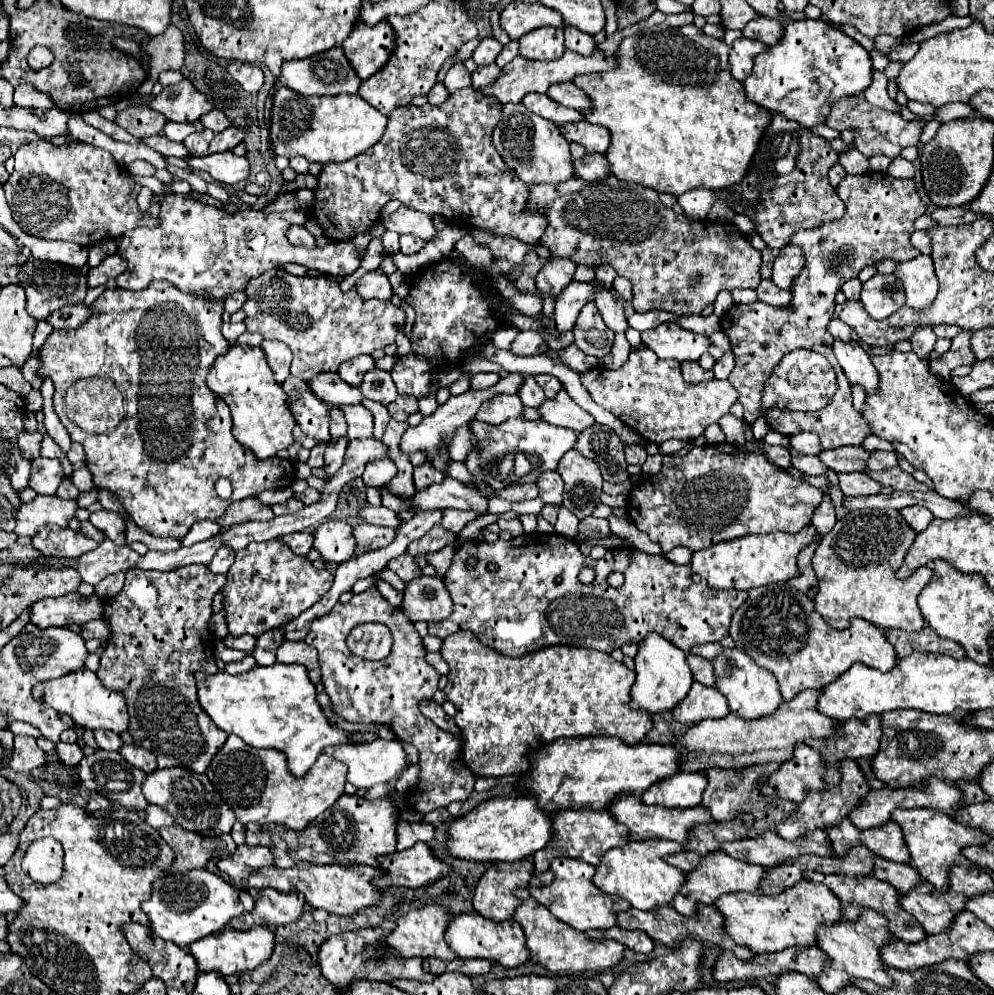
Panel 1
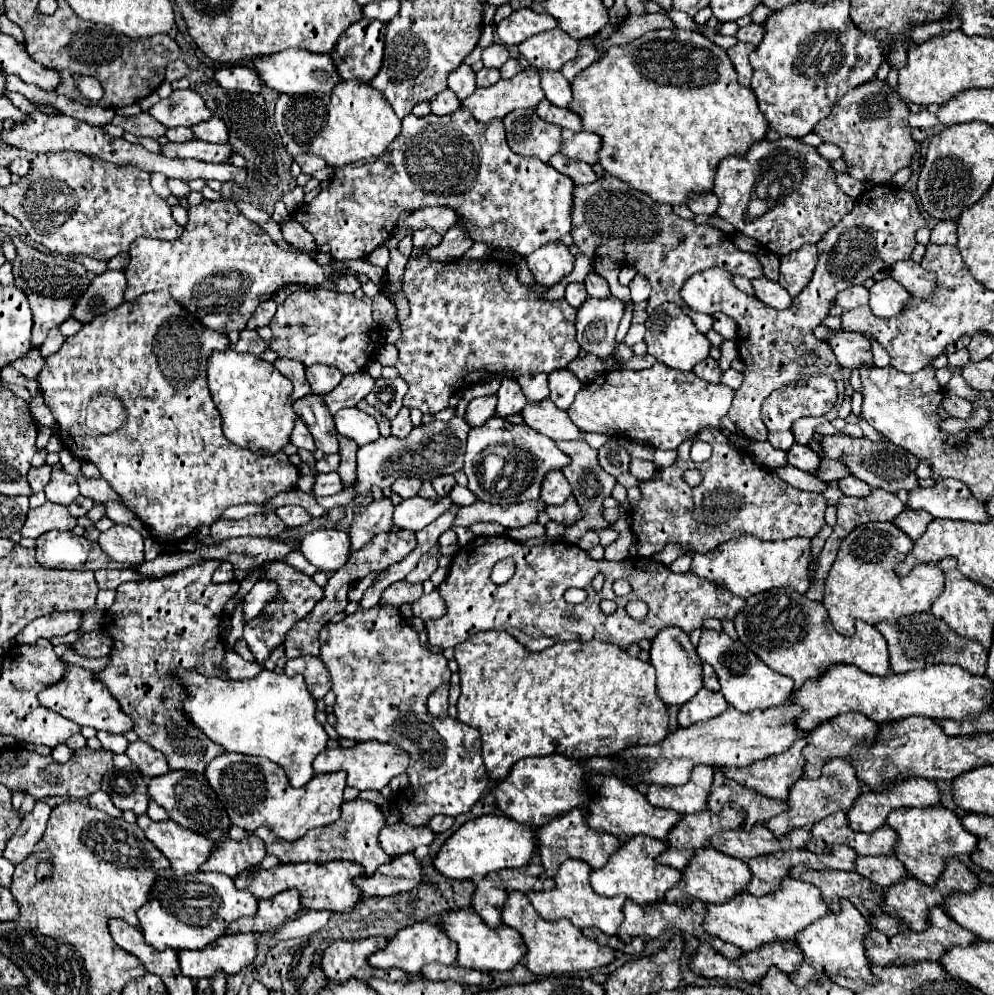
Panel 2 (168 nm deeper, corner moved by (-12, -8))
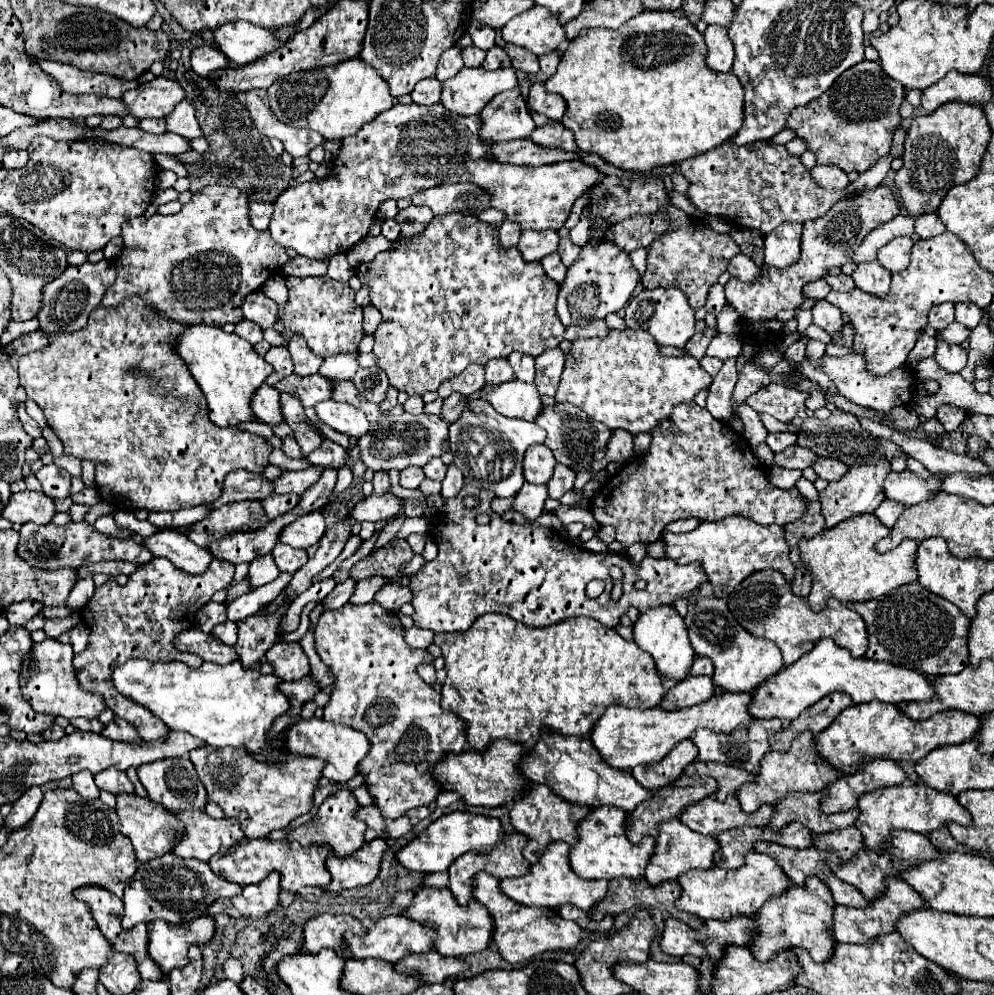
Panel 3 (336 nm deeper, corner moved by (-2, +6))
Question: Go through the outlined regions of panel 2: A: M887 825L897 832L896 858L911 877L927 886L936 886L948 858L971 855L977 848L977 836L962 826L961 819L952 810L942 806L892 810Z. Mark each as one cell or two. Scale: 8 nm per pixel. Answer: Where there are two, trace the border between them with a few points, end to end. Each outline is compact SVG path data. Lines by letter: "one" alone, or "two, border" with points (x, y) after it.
A: one

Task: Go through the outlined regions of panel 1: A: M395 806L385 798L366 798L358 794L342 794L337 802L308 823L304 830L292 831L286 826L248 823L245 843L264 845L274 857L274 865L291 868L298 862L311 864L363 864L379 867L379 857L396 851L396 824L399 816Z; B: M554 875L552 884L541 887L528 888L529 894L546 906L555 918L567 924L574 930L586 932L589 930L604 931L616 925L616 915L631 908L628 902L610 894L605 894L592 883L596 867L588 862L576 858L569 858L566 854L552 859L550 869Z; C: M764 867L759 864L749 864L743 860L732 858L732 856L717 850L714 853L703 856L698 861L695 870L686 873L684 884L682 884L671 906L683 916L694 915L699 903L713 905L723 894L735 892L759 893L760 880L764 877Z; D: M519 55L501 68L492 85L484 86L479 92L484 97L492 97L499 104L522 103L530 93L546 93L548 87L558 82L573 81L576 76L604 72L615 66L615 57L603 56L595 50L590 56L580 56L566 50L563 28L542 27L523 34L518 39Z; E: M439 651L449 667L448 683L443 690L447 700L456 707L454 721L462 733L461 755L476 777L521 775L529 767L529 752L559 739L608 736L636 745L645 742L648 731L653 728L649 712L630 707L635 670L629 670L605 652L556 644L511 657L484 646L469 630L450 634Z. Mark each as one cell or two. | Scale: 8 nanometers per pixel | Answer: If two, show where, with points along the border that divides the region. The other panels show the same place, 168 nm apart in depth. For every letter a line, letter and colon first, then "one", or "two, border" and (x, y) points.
A: one
B: one
C: one
D: two, border (565, 49), (555, 59), (535, 60), (519, 56)
E: one

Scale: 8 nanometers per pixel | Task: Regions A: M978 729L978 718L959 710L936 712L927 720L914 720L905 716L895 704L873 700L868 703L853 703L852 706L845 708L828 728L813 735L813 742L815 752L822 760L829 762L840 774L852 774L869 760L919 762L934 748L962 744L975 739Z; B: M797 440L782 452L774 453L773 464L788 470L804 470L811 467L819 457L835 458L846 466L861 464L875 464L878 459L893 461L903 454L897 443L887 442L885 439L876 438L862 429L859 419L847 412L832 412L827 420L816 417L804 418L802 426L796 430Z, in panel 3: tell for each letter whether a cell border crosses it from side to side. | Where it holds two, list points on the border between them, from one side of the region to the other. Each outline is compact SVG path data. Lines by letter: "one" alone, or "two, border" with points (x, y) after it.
A: one
B: two, border (794, 443), (801, 447), (807, 447), (818, 457)

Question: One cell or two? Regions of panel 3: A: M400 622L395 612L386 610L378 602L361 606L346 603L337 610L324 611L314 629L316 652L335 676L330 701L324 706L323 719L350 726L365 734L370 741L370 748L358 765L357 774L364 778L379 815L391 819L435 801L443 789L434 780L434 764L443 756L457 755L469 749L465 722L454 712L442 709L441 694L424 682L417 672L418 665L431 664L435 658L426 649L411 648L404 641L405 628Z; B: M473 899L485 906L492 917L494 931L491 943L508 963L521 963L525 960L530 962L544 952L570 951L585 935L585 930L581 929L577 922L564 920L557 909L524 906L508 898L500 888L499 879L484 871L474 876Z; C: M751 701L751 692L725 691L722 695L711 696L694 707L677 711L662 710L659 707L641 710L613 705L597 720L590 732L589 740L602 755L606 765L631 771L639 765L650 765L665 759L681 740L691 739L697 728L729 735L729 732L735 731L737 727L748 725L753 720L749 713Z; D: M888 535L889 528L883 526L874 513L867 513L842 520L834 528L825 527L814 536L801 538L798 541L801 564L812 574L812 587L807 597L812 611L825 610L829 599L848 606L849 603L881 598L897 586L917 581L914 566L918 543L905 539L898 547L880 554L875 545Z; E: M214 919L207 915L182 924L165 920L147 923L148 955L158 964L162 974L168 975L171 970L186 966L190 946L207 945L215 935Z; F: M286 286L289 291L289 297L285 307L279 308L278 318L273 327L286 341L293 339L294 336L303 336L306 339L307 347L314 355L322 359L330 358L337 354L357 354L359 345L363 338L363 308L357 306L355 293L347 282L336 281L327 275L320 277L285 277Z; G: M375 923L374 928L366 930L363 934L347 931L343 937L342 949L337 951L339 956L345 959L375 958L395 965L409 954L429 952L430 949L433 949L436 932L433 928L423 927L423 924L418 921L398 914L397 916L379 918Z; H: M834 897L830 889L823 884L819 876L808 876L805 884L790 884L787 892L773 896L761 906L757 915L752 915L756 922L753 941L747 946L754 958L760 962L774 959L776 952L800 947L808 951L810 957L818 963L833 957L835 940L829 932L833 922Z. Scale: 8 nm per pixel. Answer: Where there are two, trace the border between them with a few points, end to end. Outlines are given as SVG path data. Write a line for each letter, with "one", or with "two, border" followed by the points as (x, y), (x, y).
A: one
B: one
C: one
D: one
E: one
F: one
G: one
H: one

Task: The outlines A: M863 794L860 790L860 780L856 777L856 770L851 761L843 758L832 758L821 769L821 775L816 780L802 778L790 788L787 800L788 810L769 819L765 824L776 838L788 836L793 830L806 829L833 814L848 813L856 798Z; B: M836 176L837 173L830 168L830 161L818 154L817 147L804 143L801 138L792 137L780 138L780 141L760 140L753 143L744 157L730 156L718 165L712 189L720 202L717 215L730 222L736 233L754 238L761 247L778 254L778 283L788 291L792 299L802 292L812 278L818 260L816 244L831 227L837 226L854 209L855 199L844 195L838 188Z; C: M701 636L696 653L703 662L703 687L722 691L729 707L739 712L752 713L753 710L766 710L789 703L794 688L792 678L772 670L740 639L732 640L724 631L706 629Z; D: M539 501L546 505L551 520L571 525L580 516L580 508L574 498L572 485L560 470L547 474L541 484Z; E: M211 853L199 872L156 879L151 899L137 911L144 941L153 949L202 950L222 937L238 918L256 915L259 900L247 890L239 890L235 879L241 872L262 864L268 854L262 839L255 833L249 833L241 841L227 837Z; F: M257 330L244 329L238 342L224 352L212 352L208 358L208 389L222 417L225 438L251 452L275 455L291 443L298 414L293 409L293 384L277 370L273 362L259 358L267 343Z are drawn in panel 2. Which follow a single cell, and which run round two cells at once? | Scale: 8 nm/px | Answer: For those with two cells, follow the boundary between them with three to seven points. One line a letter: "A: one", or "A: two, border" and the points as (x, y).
A: one
B: two, border (815, 245), (805, 243), (780, 257)
C: two, border (703, 663), (705, 661), (715, 672), (721, 690)
D: two, border (573, 495), (570, 495), (559, 505), (546, 505)
E: two, border (199, 871), (224, 873), (234, 879)
F: two, border (232, 346), (238, 352), (249, 352), (258, 355)

